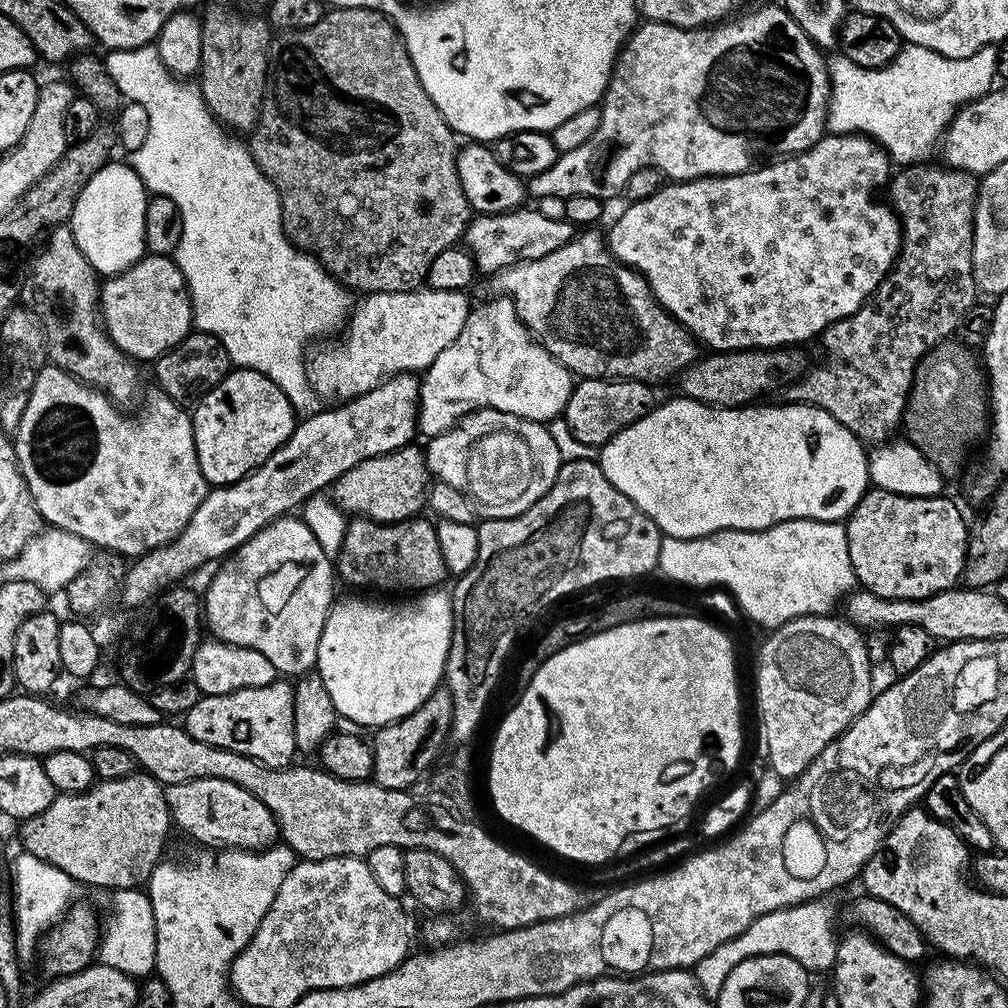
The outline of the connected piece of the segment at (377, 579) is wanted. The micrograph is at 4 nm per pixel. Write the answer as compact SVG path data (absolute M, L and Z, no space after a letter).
M352 518L342 538L334 568L348 584L356 588L381 588L384 592L419 594L435 589L449 575L438 547L436 525L430 519L400 520L397 524L380 524L377 520Z

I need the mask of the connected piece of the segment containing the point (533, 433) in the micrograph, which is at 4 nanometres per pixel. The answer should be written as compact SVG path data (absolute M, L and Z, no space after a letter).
M493 408L468 412L450 430L431 437L427 444L429 473L439 483L465 492L489 520L514 518L530 510L552 488L562 463L558 446L543 423Z

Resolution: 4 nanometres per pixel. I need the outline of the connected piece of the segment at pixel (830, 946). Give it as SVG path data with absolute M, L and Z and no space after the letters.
M817 898L759 916L749 928L742 930L742 934L722 942L722 946L706 954L706 958L694 965L695 978L705 996L719 996L730 970L755 956L789 956L807 968L809 973L824 972L827 968L829 971L836 963L838 936L832 933L832 908L828 902L827 899Z

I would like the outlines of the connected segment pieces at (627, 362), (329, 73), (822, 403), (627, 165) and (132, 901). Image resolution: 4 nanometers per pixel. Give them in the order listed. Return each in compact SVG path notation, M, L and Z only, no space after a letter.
M584 230L573 236L570 242L566 242L566 246L562 246L558 250L554 250L554 254L546 254L537 260L525 260L523 264L515 264L513 268L503 268L502 271L495 273L491 277L493 293L499 294L501 297L512 301L512 305L516 307L516 313L520 316L528 331L535 336L536 340L542 347L554 358L558 358L558 362L562 362L562 366L566 366L573 377L583 378L585 380L643 380L645 382L657 382L656 380L668 380L679 377L684 369L695 364L698 359L698 342L689 334L688 331L674 319L668 311L666 311L660 303L654 298L654 294L650 290L650 286L644 280L644 277L634 268L627 268L624 263L616 259L606 247L606 240L603 235L600 236L596 230Z
M332 8L325 11L324 16L314 22L314 26L297 32L285 32L279 37L270 60L268 85L264 88L260 116L256 120L255 128L251 129L251 136L250 151L256 165L260 167L262 174L266 174L266 178L280 195L284 233L300 251L315 256L339 284L353 293L417 291L427 281L434 258L438 258L442 250L453 247L463 237L468 221L474 215L458 176L457 133L452 131L446 118L442 118L430 94L426 94L400 32L383 12L374 8Z
M917 162L901 167L897 171L900 173L891 177L886 188L887 199L900 220L902 233L902 254L897 256L892 271L861 308L828 325L820 333L818 340L824 343L824 361L813 363L799 380L786 388L789 401L807 402L826 410L868 446L885 443L893 435L891 432L901 427L904 403L912 391L912 379L920 359L955 333L962 322L962 314L966 314L966 310L978 300L976 279L972 273L977 177L960 168L927 168L926 165Z
M779 3L764 4L761 8L756 8L753 12L744 12L733 15L731 18L725 19L723 22L706 28L679 28L677 24L654 24L651 22L644 22L633 31L632 35L628 37L626 43L621 47L620 54L616 58L616 66L612 70L612 78L608 82L608 88L604 91L604 98L599 105L600 121L598 122L598 130L586 142L582 142L582 146L578 146L578 150L570 150L569 152L561 152L556 157L554 166L550 166L550 170L542 170L542 174L531 177L526 184L526 192L529 197L535 198L537 201L542 198L547 198L551 195L560 196L563 200L568 200L574 194L590 194L591 196L598 196L601 198L609 198L608 196L620 196L624 191L626 182L630 178L630 174L634 174L634 170L642 170L643 168L658 168L664 173L669 181L679 182L681 180L697 180L703 176L729 176L730 174L738 174L739 172L747 172L749 168L753 167L754 160L752 160L752 139L755 138L758 143L773 144L777 148L777 153L780 154L795 154L797 152L805 152L810 146L814 146L823 136L826 135L828 126L828 99L830 98L830 82L828 81L828 60L825 53L816 47L814 41L807 36L802 30L802 26L798 26L798 22L794 22L794 18L790 18L790 14Z
M117 888L111 893L112 913L102 920L102 935L98 941L99 963L133 978L148 978L156 970L156 923L154 906L150 906L147 891L139 888Z

